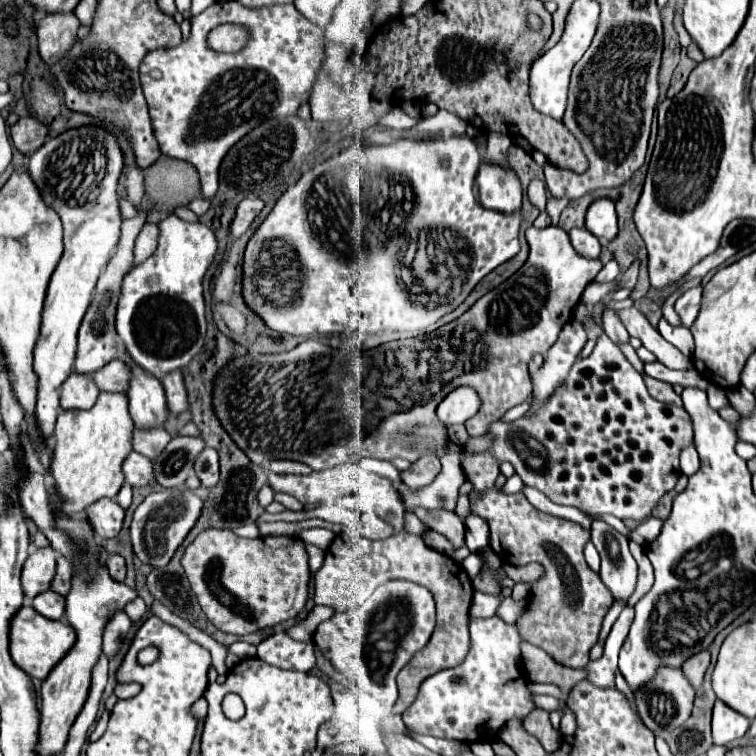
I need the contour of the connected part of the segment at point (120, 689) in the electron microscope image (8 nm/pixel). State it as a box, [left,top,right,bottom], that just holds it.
[115,684,141,700]

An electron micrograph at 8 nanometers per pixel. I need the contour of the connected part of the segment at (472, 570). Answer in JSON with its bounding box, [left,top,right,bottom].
[463,552,483,578]

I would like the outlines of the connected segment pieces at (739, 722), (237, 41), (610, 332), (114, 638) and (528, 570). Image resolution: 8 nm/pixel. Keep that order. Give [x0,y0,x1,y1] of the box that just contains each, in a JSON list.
[[711,700,751,746],[209,24,247,52],[603,308,629,342],[103,612,131,656],[501,564,543,582]]

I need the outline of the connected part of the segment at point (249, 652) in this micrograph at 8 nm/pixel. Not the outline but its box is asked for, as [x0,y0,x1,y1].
[229,642,257,658]

